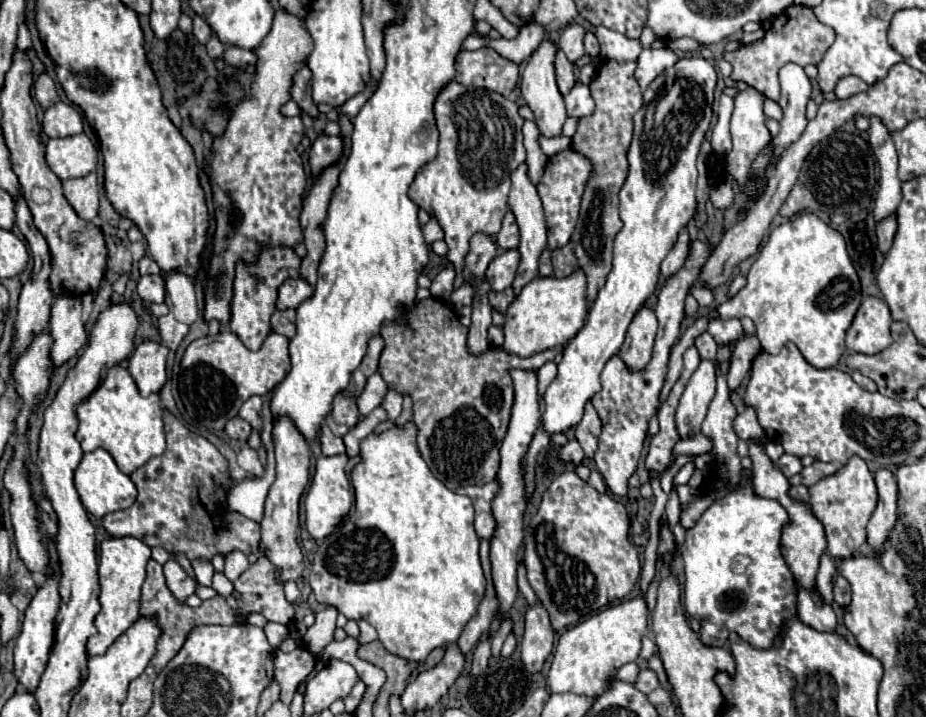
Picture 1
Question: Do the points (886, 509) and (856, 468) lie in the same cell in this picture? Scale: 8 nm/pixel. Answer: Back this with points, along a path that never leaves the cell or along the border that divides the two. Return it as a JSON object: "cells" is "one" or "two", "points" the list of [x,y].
{"cells":"two","points":[[867,541],[867,524],[878,502],[877,487],[874,481],[873,473]]}

